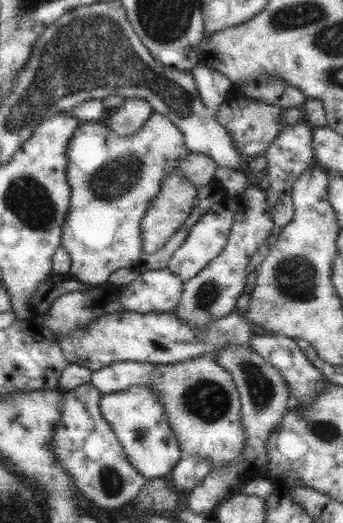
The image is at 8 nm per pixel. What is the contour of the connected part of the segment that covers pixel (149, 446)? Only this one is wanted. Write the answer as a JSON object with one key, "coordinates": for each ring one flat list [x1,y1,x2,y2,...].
{"coordinates":[[139,385,125,392,99,395,101,414,109,424,117,440,124,447,130,463,147,479,168,476,182,459,179,440,169,426,161,398,150,385]]}

